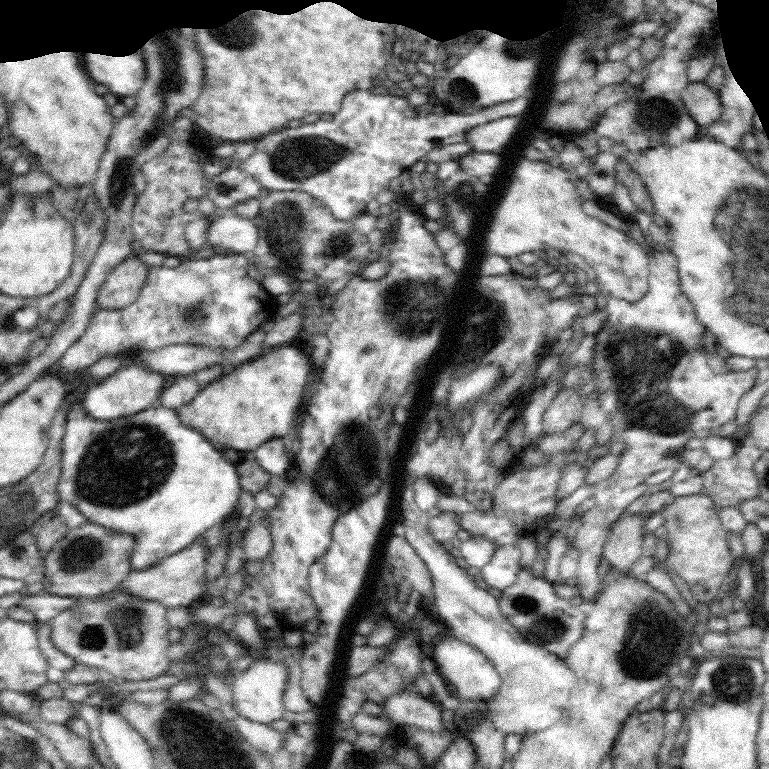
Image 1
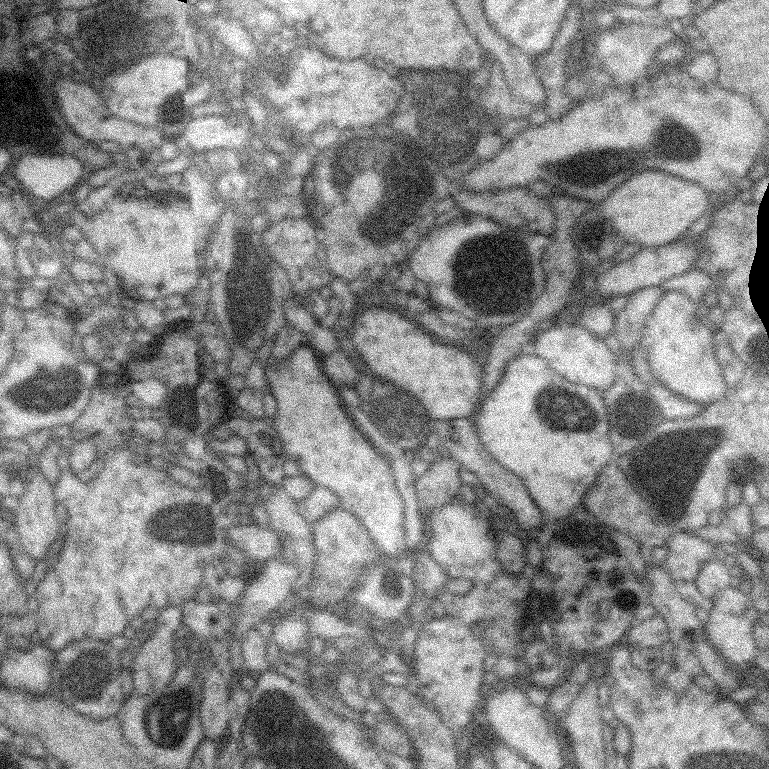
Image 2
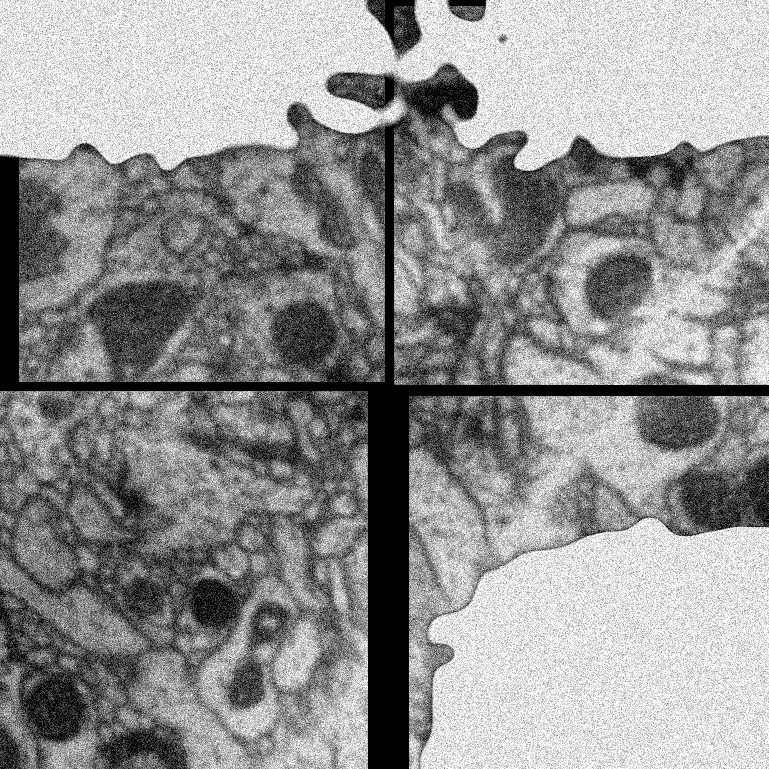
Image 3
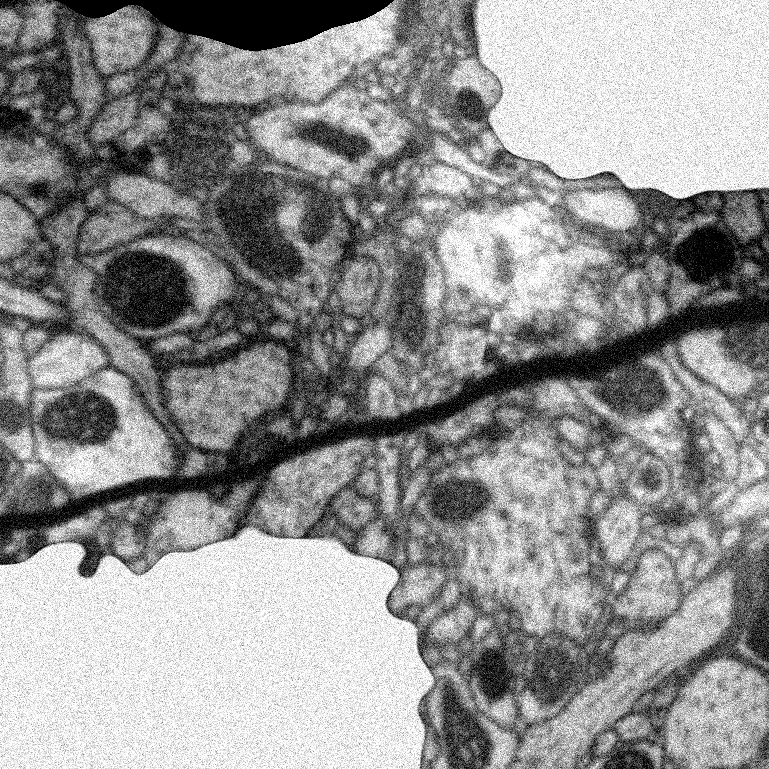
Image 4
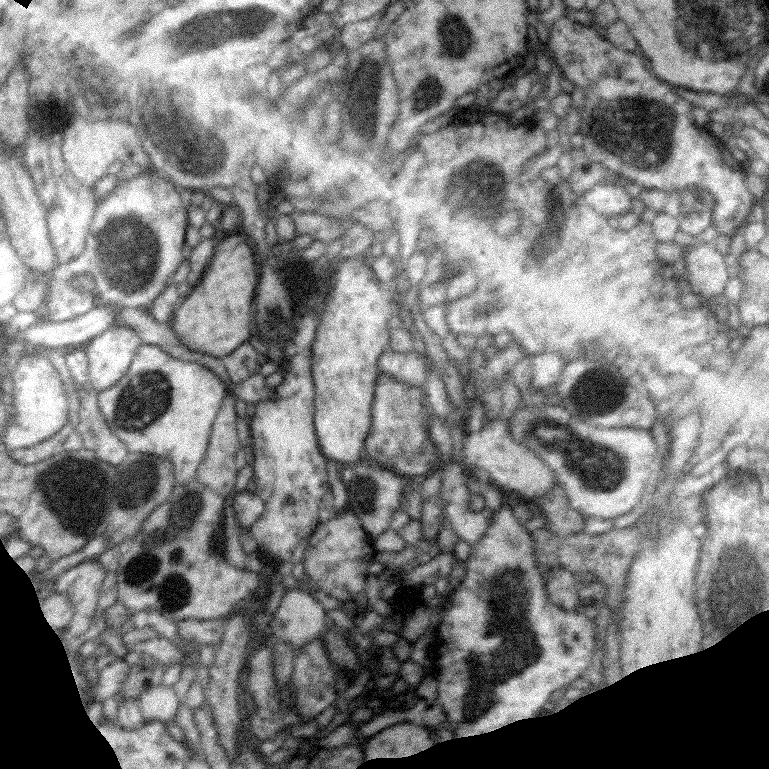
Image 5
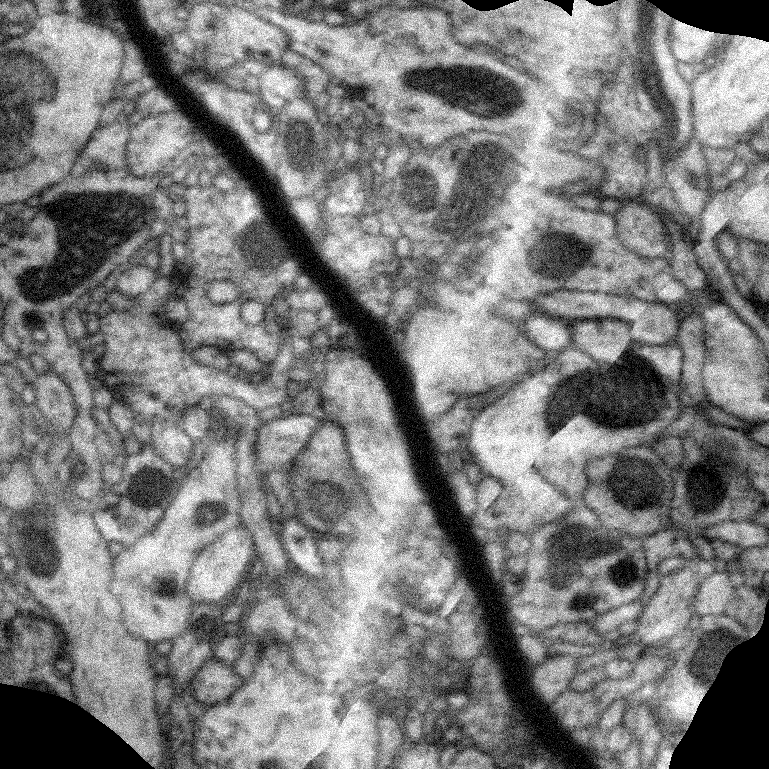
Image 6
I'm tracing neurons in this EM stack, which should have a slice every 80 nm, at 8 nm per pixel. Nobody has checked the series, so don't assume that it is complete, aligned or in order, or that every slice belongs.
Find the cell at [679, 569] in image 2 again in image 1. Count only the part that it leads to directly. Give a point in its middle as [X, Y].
[17, 660]

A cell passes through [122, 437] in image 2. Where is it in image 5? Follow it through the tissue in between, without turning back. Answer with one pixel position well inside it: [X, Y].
[587, 175]

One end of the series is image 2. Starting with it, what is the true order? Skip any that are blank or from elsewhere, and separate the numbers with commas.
2, 4, 5, 3, 6, 1

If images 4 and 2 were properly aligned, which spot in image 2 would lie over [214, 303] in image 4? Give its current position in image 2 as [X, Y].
[429, 283]

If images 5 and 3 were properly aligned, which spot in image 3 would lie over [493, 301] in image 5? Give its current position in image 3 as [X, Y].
[255, 487]

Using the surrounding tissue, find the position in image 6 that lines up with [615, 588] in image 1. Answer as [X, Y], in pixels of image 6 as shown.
[64, 474]

